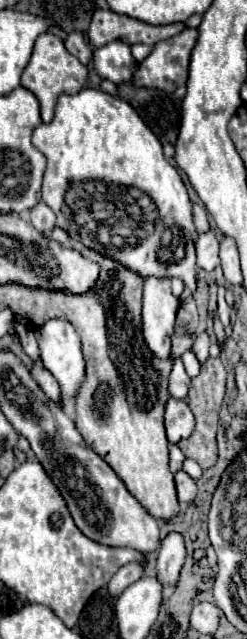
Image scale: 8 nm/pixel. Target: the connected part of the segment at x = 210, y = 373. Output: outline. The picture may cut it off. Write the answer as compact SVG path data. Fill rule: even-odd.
M208 359L206 365L202 365L202 371L198 377L192 379L190 383L190 391L188 391L188 405L196 417L196 429L188 439L182 439L178 443L180 451L194 459L202 469L210 469L216 463L218 457L218 447L216 447L216 431L218 431L218 411L222 407L222 399L224 399L224 389L226 389L226 369L222 365L222 361L216 359Z

